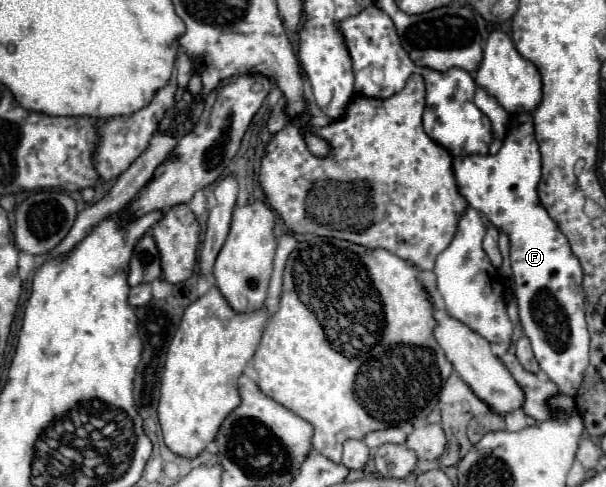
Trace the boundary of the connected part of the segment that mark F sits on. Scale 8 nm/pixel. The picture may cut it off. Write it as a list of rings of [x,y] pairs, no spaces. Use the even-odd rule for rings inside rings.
[[[533,122],[531,130],[513,128],[507,132],[503,148],[495,156],[453,158],[453,170],[459,192],[469,206],[481,212],[499,232],[509,236],[513,289],[519,302],[523,332],[531,340],[541,370],[561,392],[575,396],[589,364],[589,330],[581,286],[583,272],[567,238],[539,202],[537,184],[541,180],[541,152],[533,134]]]

